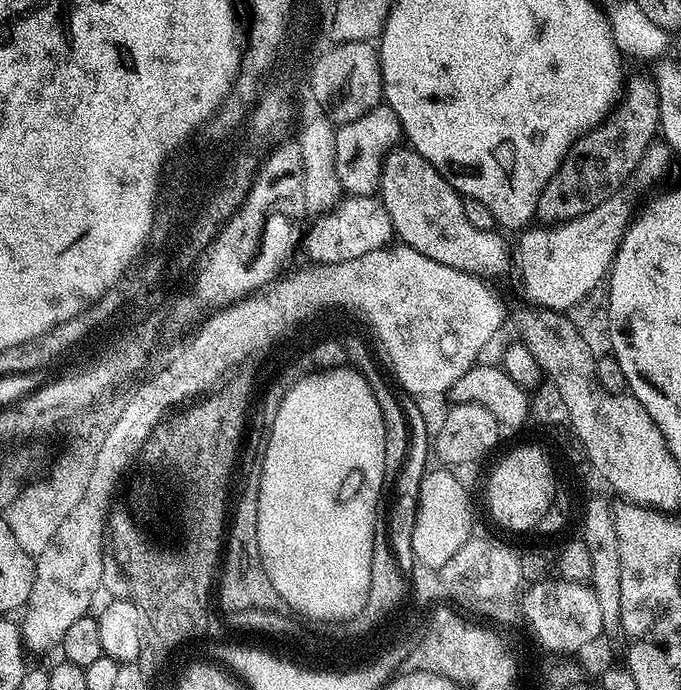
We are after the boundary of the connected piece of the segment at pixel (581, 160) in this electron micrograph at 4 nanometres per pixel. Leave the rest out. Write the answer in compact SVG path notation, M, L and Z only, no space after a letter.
M646 75L634 81L623 93L622 99L609 113L607 119L598 128L593 128L587 135L575 140L572 148L564 156L564 160L558 166L556 173L546 182L542 194L538 198L535 219L544 226L565 224L579 216L584 216L591 208L606 202L606 198L617 195L620 188L628 179L633 179L634 173L639 169L640 161L644 159L644 153L648 151L657 135L660 126L659 94L656 85Z

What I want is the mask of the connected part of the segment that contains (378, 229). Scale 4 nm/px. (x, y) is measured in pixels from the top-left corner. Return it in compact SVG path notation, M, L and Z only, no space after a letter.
M379 195L348 196L341 199L333 211L317 220L320 221L308 234L306 232L306 254L320 264L334 265L357 260L362 258L362 254L370 254L370 250L391 245L394 240L390 214L386 214L386 206Z

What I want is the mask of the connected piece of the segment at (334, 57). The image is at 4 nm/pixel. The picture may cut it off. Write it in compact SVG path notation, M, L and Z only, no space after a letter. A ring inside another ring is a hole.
M348 41L345 45L338 45L327 58L319 60L319 67L315 73L316 96L326 105L328 119L333 125L339 126L346 122L354 122L362 118L362 114L374 110L384 100L384 79L380 69L380 53L371 43L362 41Z

